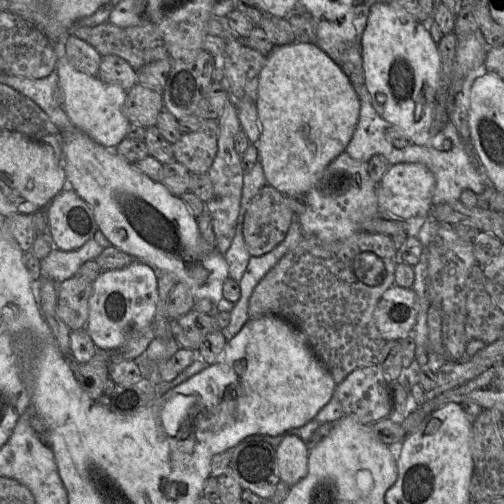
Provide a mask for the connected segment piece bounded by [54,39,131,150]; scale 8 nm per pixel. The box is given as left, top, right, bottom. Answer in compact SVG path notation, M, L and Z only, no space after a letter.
M65 39L54 42L58 56L58 85L62 91L62 108L73 125L95 142L109 150L115 150L127 136L129 126L124 105L127 91L119 85L103 83L98 77L88 76L76 70L66 57Z

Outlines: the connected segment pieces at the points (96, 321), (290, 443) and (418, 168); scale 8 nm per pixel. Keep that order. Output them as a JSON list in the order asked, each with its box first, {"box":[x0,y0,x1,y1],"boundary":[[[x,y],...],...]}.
[{"box":[85,261,158,351],"boundary":[[[134,261],[128,266],[106,269],[93,280],[85,328],[97,348],[112,351],[146,329],[155,318],[158,298],[157,271]]]},{"box":[276,435,310,487],"boundary":[[[286,435],[276,447],[280,481],[293,487],[306,475],[310,451],[305,441],[296,435]]]},{"box":[377,163,435,219],"boundary":[[[399,163],[389,167],[377,183],[377,198],[380,211],[391,213],[403,219],[427,217],[433,207],[435,187],[433,173],[420,163]]]}]

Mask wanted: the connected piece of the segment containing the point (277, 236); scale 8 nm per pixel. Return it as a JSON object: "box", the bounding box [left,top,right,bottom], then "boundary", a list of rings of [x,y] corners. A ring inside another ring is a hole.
{"box":[243,185,294,257],"boundary":[[[266,185],[251,200],[243,222],[243,236],[251,256],[260,257],[281,243],[294,212],[281,192]]]}

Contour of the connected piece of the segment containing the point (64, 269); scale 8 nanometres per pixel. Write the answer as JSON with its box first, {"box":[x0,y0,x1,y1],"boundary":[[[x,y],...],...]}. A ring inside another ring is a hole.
{"box":[41,238,103,283],"boundary":[[[94,238],[71,251],[53,248],[41,259],[41,276],[60,283],[74,276],[84,262],[96,259],[103,249]]]}

